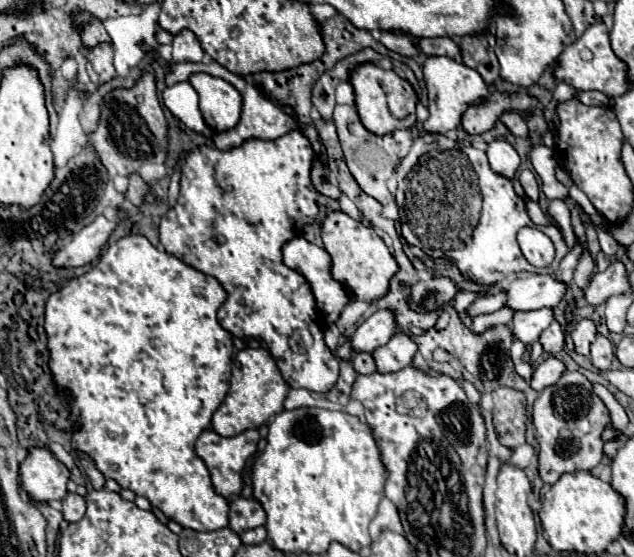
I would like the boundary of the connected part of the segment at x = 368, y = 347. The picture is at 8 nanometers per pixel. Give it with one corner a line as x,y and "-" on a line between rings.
379,309
375,311
365,323
361,323
351,337
353,351
375,351
377,347
385,345
393,333
397,331
397,321
393,309

